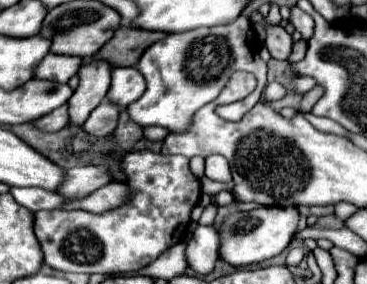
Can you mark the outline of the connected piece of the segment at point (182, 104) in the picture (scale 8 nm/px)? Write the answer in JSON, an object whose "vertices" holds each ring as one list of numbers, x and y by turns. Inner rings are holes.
{"vertices":[[238,16,234,22,224,26,196,28,184,34,168,34,160,42,152,44,136,64,136,68,146,78,146,92,136,102,132,102,132,106,128,106,130,118,140,126,164,126,170,132,184,132,190,126,196,110,220,94,230,74,236,70,246,70,256,74,256,90,244,100,218,106,218,114,224,120,238,122,254,104,258,104,266,86,266,62,258,56,258,50,260,44,250,20,246,44,246,16]]}

